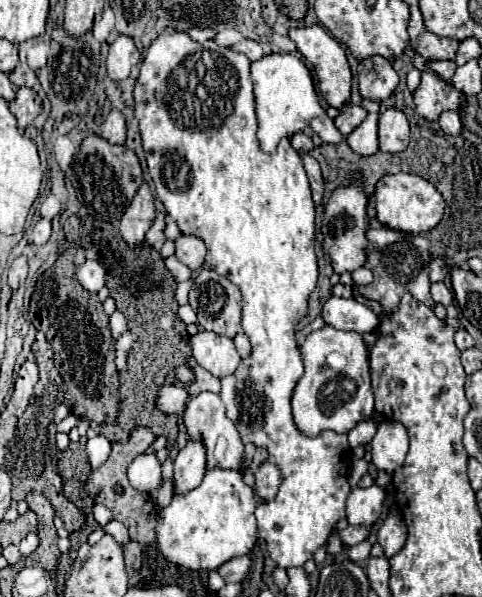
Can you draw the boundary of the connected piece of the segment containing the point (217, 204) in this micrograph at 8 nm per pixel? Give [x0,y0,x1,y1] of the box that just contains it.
[135,33,351,569]

